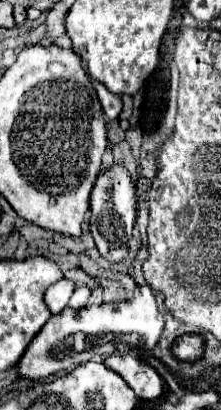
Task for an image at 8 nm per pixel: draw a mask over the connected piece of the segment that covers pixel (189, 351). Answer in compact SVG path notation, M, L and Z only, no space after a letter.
M182 335L172 343L170 351L178 361L196 361L204 353L204 341L200 335Z

